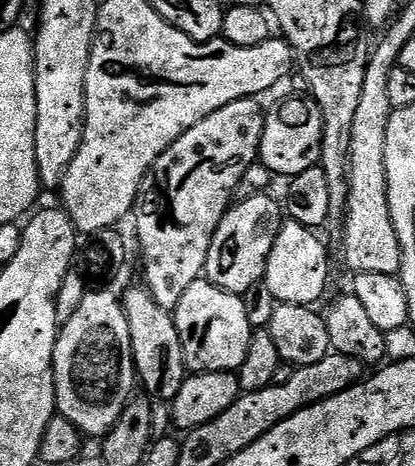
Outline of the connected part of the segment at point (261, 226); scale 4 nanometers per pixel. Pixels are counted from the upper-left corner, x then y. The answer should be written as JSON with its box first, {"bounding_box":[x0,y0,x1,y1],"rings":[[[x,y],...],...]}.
{"bounding_box":[205,194,283,296],"rings":[[[270,194],[237,201],[226,211],[212,238],[206,259],[205,279],[220,290],[237,296],[242,296],[252,286],[263,283],[266,279],[268,254],[272,254],[272,246],[283,223],[283,205],[279,201],[277,204]]]}

